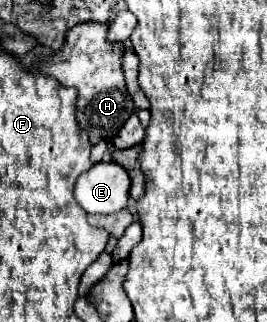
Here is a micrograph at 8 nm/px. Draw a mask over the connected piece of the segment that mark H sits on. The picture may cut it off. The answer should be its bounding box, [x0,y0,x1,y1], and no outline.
[39,23,135,143]

